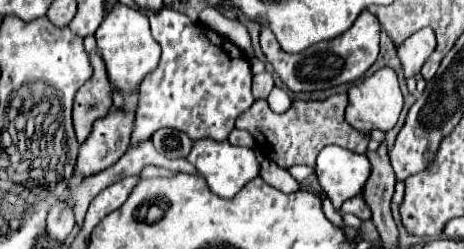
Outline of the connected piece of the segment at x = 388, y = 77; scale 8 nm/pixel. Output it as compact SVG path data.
M383 67L349 89L349 107L345 119L351 127L357 127L359 131L371 131L371 129L389 131L397 123L401 109L403 109L403 95L399 89L397 73L391 67Z

